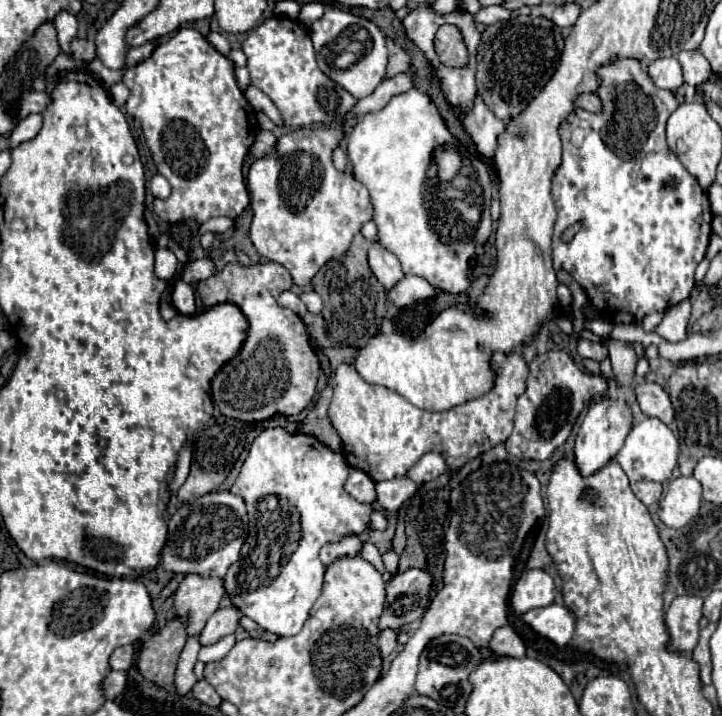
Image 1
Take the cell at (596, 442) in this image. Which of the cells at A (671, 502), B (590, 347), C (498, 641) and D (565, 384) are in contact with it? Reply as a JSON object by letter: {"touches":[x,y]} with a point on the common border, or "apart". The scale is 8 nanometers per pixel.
{"A":"apart","B":"apart","C":"apart","D":{"touches":[593,401]}}

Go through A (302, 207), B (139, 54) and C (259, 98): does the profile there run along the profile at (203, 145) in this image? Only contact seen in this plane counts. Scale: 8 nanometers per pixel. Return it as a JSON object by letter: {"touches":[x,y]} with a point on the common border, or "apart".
{"A":{"touches":[247,189]},"B":{"touches":[146,58]},"C":{"touches":[248,102]}}

